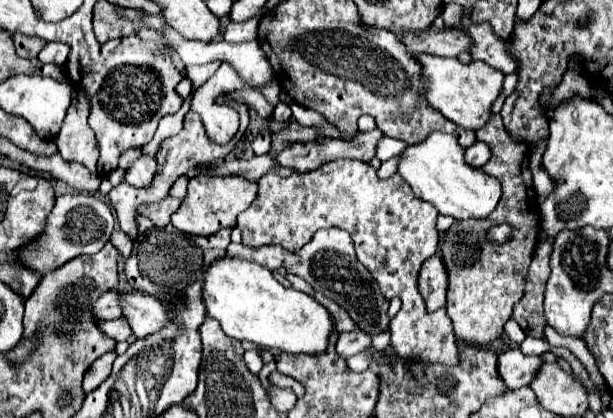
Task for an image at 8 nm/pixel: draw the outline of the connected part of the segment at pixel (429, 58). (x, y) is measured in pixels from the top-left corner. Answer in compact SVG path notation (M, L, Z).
M416 55L416 59L424 69L426 99L434 109L438 109L452 123L470 131L478 131L480 127L484 127L484 123L488 123L488 119L492 117L490 109L498 99L498 95L502 93L504 73L480 61L472 61L464 65L458 59L436 57L436 55Z

